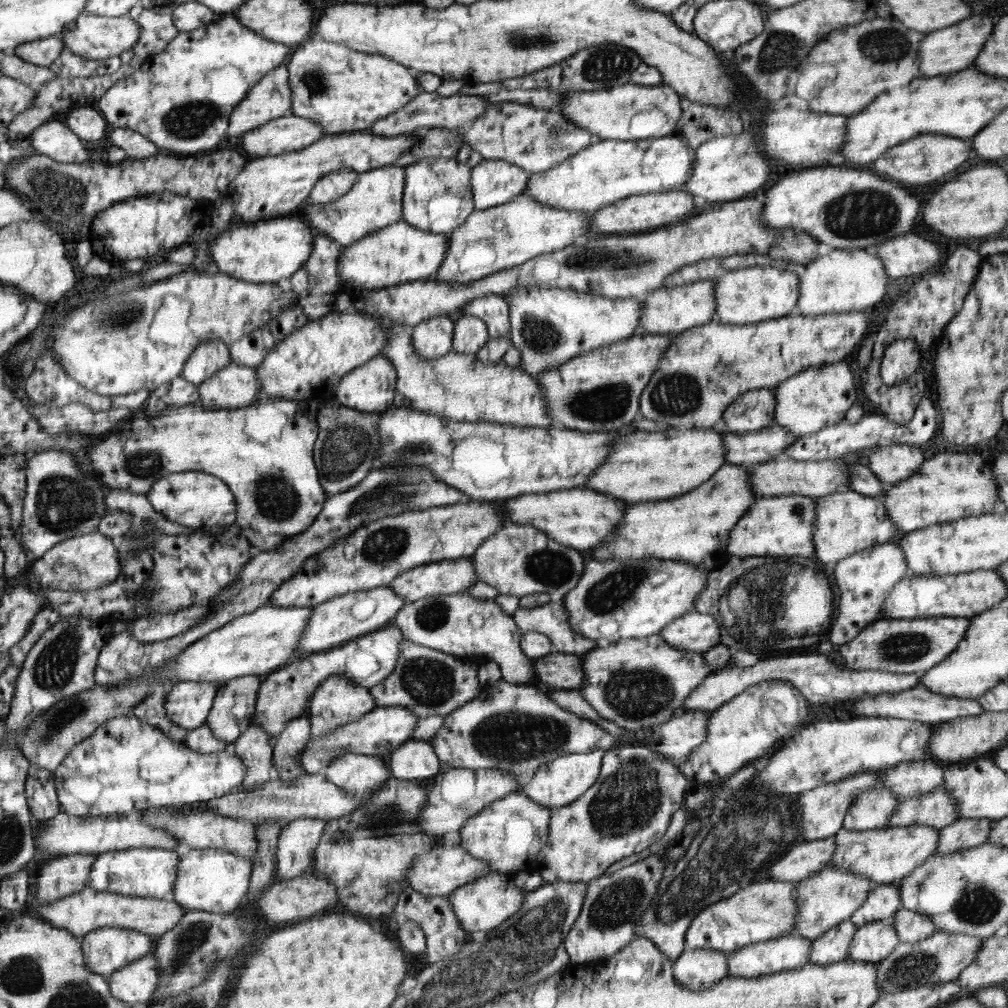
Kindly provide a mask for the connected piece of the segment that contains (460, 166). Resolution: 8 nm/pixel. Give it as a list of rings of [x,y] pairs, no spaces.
[[[428,156],[404,167],[407,173],[404,189],[404,220],[418,230],[446,235],[464,224],[474,210],[470,192],[470,166],[455,157]]]

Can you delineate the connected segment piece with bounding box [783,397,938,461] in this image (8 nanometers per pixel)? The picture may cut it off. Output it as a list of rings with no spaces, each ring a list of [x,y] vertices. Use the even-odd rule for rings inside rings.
[[[924,397],[919,403],[918,408],[924,414],[922,418],[918,418],[916,414],[906,424],[898,424],[882,414],[864,414],[864,416],[856,424],[850,424],[846,419],[836,423],[835,425],[824,428],[814,434],[808,434],[804,437],[796,438],[794,443],[790,443],[789,447],[784,452],[786,458],[799,461],[817,461],[824,459],[838,459],[848,453],[859,453],[862,455],[872,452],[873,450],[882,450],[884,447],[894,445],[908,445],[910,436],[914,436],[918,430],[922,430],[924,426],[930,428],[932,438],[938,430],[938,414],[936,408],[930,398]]]

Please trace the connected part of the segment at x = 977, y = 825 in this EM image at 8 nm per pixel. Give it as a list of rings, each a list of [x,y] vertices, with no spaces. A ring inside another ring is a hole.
[[[972,818],[956,820],[954,823],[939,830],[936,855],[952,854],[988,843],[988,834],[992,827],[988,818]]]

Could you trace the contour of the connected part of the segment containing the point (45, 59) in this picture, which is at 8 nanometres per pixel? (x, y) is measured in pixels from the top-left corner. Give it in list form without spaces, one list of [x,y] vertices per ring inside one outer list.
[[[52,36],[17,46],[14,54],[36,66],[49,67],[66,47],[61,36]]]

